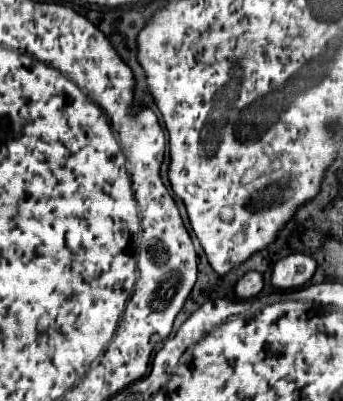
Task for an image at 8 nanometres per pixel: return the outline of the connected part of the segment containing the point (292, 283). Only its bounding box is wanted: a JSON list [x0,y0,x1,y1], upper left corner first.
[270,253,316,289]

